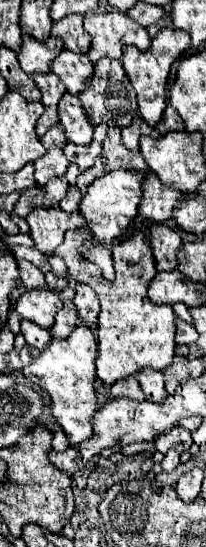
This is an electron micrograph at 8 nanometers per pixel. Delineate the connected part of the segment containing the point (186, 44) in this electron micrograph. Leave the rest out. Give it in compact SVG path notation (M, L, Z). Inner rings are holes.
M162 29L152 39L152 45L148 51L138 51L136 47L126 47L126 51L124 51L122 65L124 65L126 77L130 79L132 87L136 89L138 111L150 127L156 127L158 121L162 119L162 113L166 107L166 83L170 79L172 63L188 49L190 49L190 35L186 35L184 31L178 31L178 29Z

